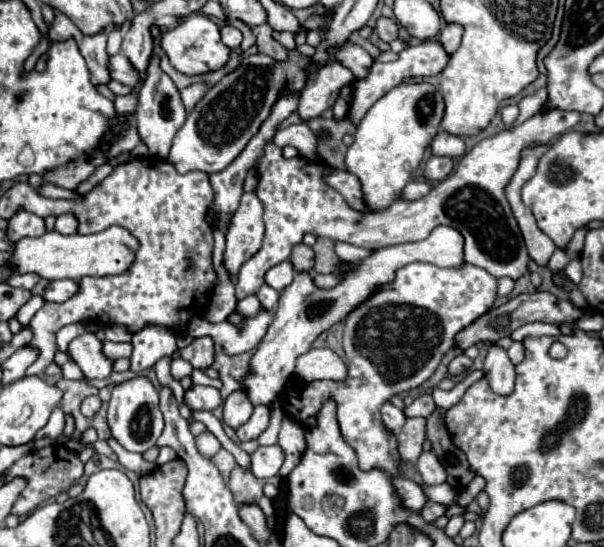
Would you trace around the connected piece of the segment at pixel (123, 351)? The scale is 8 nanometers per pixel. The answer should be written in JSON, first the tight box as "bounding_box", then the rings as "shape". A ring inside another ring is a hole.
{"bounding_box":[104,341,132,359],"shape":[[[112,341],[104,343],[104,355],[110,357],[110,359],[130,357],[130,353],[132,353],[132,345],[130,343],[112,343]]]}

